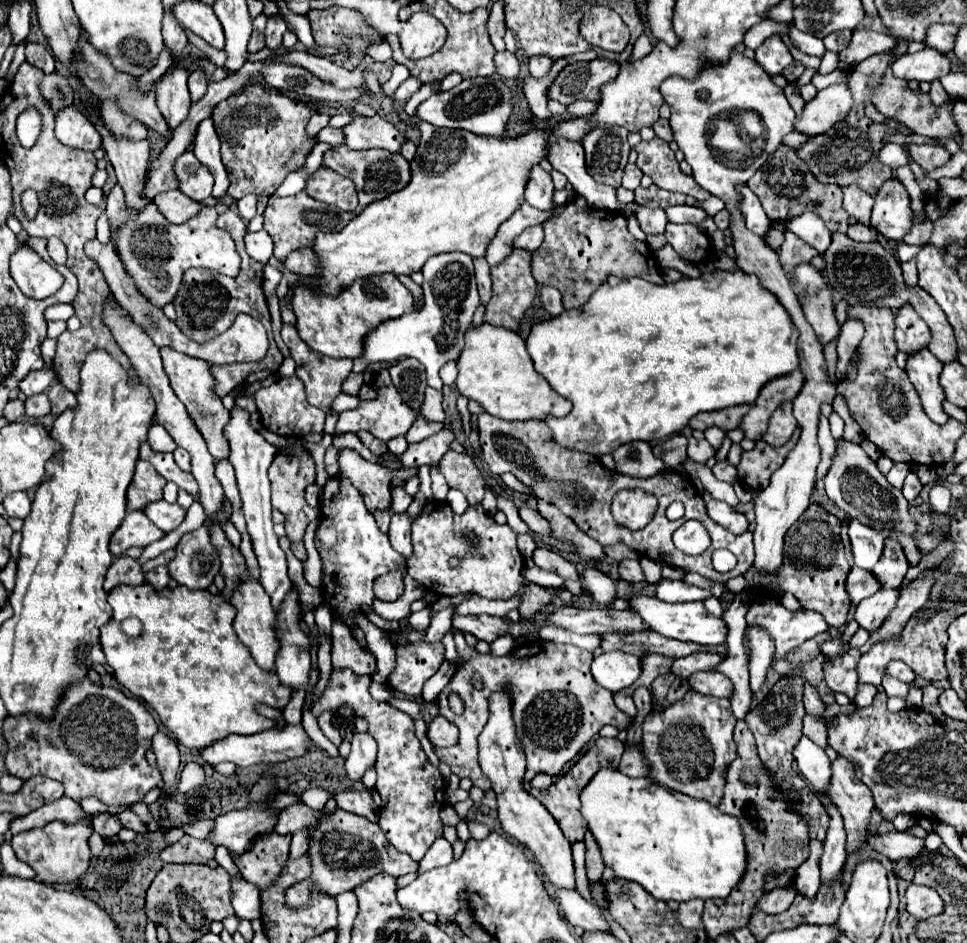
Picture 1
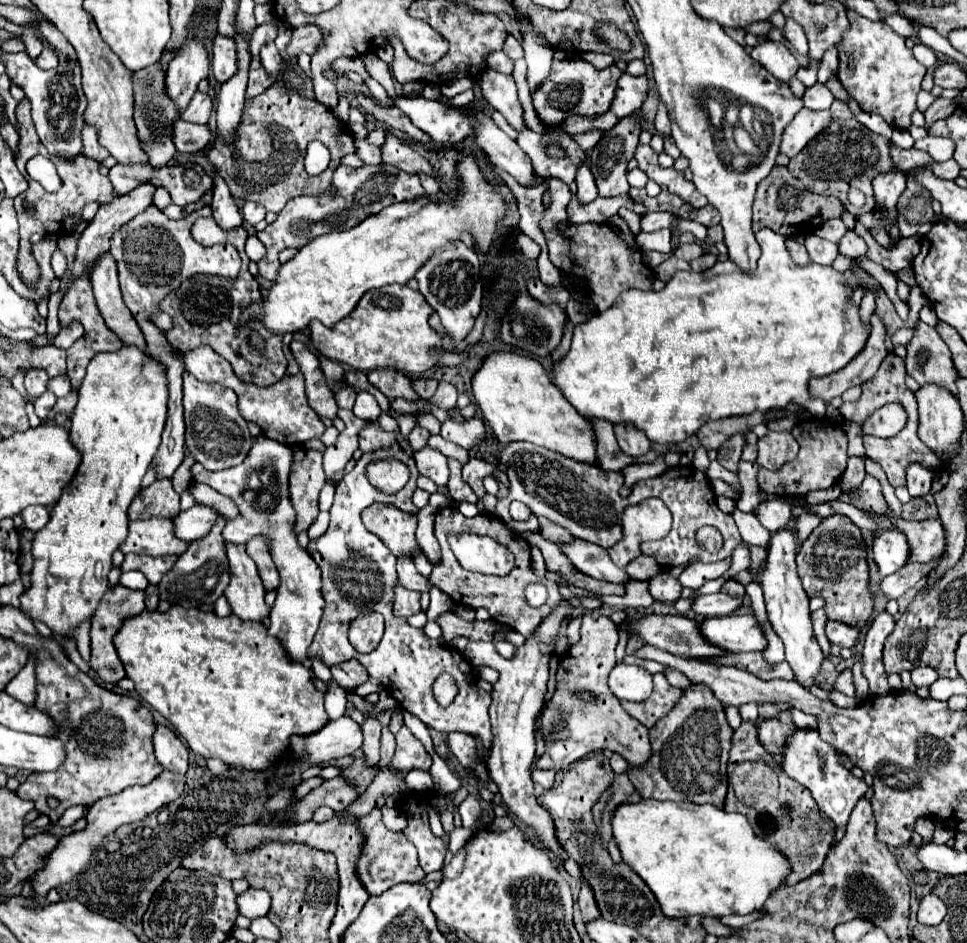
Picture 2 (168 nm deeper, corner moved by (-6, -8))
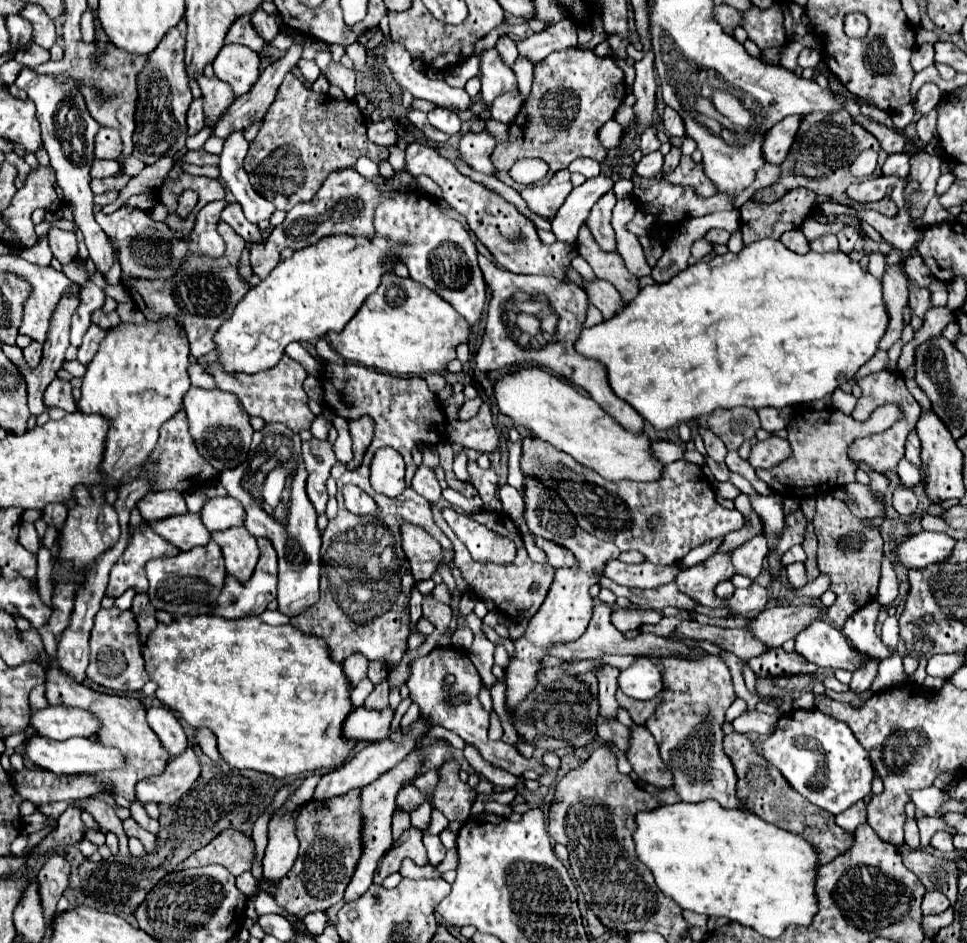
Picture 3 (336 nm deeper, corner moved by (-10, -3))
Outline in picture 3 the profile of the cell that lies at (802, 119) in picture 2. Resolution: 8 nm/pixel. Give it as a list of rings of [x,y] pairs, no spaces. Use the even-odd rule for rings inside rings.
[[[790,116],[774,124],[768,132],[764,132],[764,144],[762,144],[762,156],[768,164],[780,164],[790,150],[790,144],[794,142],[794,132],[798,130],[798,120],[802,116]]]

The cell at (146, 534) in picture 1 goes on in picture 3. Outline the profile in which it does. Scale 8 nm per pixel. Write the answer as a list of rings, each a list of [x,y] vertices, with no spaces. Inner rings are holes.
[[[182,514],[182,516],[172,516],[160,522],[150,522],[154,524],[154,530],[168,540],[170,544],[178,546],[180,550],[190,550],[194,546],[206,546],[210,542],[210,532],[202,524],[200,514]]]

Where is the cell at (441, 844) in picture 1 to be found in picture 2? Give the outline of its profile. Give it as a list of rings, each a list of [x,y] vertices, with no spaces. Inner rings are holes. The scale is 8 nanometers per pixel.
[[[463,827],[455,828],[450,834],[449,849],[454,855],[459,849],[469,840],[473,835],[471,829],[464,829]]]

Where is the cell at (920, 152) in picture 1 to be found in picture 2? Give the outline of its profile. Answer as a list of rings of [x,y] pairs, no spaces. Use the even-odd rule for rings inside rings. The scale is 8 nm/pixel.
[[[892,145],[892,161],[896,165],[898,171],[908,171],[908,169],[914,169],[916,165],[934,165],[934,159],[926,153],[926,151],[920,151],[920,149],[898,149]]]

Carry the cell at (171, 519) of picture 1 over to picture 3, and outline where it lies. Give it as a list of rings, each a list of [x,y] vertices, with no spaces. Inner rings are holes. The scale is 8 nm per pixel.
[[[224,496],[224,498],[210,498],[202,508],[202,522],[210,532],[226,530],[232,526],[242,526],[246,520],[244,506],[238,500]]]

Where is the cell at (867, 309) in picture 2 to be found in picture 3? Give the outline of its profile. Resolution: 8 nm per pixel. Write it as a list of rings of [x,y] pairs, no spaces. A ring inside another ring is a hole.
[[[874,250],[870,254],[870,264],[868,264],[870,272],[874,272],[874,276],[882,276],[886,270],[886,254],[880,250]]]

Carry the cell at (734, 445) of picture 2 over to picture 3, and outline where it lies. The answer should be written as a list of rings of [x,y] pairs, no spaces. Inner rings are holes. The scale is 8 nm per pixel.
[[[716,408],[714,412],[710,412],[710,416],[698,416],[696,424],[700,422],[702,428],[712,430],[724,444],[728,450],[736,450],[740,448],[740,444],[748,438],[752,438],[756,434],[756,430],[760,428],[760,420],[754,408]]]

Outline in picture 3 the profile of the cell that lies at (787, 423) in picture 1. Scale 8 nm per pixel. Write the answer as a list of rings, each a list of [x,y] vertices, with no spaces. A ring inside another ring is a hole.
[[[770,436],[770,438],[756,442],[752,446],[748,462],[752,464],[752,468],[770,468],[770,466],[782,462],[784,456],[788,456],[788,454],[790,454],[788,440],[782,440],[778,436]]]

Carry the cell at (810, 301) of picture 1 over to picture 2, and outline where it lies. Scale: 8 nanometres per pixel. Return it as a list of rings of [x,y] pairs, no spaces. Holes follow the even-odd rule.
[[[764,227],[756,235],[758,235],[758,243],[762,247],[762,255],[758,259],[758,269],[754,273],[744,273],[732,261],[718,261],[710,271],[704,271],[704,273],[694,273],[694,271],[676,273],[662,291],[628,289],[626,293],[622,293],[622,297],[618,297],[616,305],[590,317],[588,321],[584,321],[580,325],[576,325],[570,351],[552,365],[552,373],[550,373],[552,383],[558,385],[562,395],[576,407],[576,411],[584,419],[588,419],[588,421],[606,419],[612,425],[634,425],[638,431],[644,431],[652,443],[660,443],[660,445],[682,443],[708,421],[750,415],[754,411],[764,413],[774,407],[786,407],[788,403],[800,403],[814,417],[822,419],[826,415],[826,403],[820,399],[810,399],[808,381],[812,377],[824,377],[824,375],[830,375],[830,373],[846,367],[854,359],[854,355],[858,355],[862,351],[862,347],[868,339],[870,327],[860,323],[858,307],[854,307],[850,301],[850,289],[848,289],[848,283],[844,281],[842,273],[834,271],[832,267],[822,267],[816,263],[810,263],[806,267],[796,265],[792,261],[790,253],[786,251],[786,237],[774,233],[772,229]]]

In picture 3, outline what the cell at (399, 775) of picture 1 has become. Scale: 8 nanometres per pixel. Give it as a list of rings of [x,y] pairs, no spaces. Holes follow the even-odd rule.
[[[424,836],[424,846],[428,850],[428,858],[430,858],[430,864],[436,866],[444,860],[444,854],[446,854],[446,848],[444,844],[440,842],[438,836]]]

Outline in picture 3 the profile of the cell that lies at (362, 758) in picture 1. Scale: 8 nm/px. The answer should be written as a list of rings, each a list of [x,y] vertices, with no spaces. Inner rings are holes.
[[[386,678],[374,686],[372,694],[364,700],[366,708],[384,708],[388,704],[388,682]]]

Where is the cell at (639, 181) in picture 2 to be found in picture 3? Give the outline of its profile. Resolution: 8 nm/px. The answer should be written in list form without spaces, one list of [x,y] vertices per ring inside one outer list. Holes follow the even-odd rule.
[[[660,150],[652,152],[652,154],[646,154],[638,164],[636,164],[636,172],[642,174],[642,176],[656,176],[660,170],[662,170],[662,162],[664,162],[664,156],[660,154]]]

